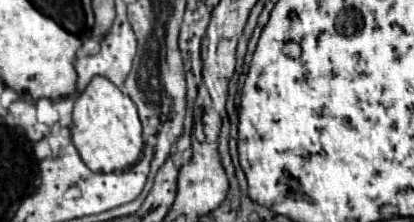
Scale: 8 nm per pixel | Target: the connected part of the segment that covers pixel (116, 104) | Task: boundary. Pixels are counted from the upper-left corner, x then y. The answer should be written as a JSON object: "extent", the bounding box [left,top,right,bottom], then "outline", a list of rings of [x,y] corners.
{"extent":[71,77,143,173],"outline":[[[93,77],[85,93],[81,93],[75,101],[71,137],[83,163],[91,171],[109,173],[117,169],[127,169],[139,161],[143,149],[141,121],[135,103],[105,77]]]}

